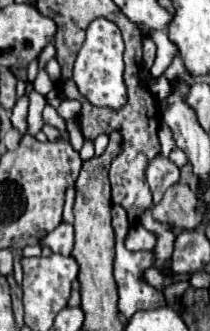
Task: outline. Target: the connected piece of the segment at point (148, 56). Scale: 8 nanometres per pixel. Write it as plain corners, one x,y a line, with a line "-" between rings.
144,37
144,43
142,43
142,53
144,53
144,67
150,69
150,65
154,63
154,57
156,57
156,45
152,39

